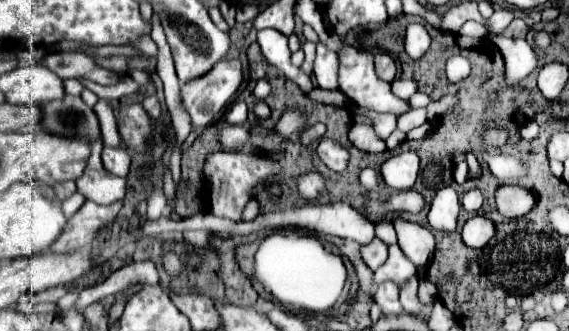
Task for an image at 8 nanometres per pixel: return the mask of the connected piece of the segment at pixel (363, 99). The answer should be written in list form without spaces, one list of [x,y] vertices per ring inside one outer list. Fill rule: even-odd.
[[[344,43],[338,57],[340,57],[340,91],[354,105],[358,105],[360,109],[376,111],[376,113],[396,113],[396,115],[402,115],[408,109],[406,101],[392,95],[388,83],[384,83],[380,79],[372,79],[372,75],[374,75],[374,55],[370,51],[356,51],[356,49],[352,49],[352,45]]]

